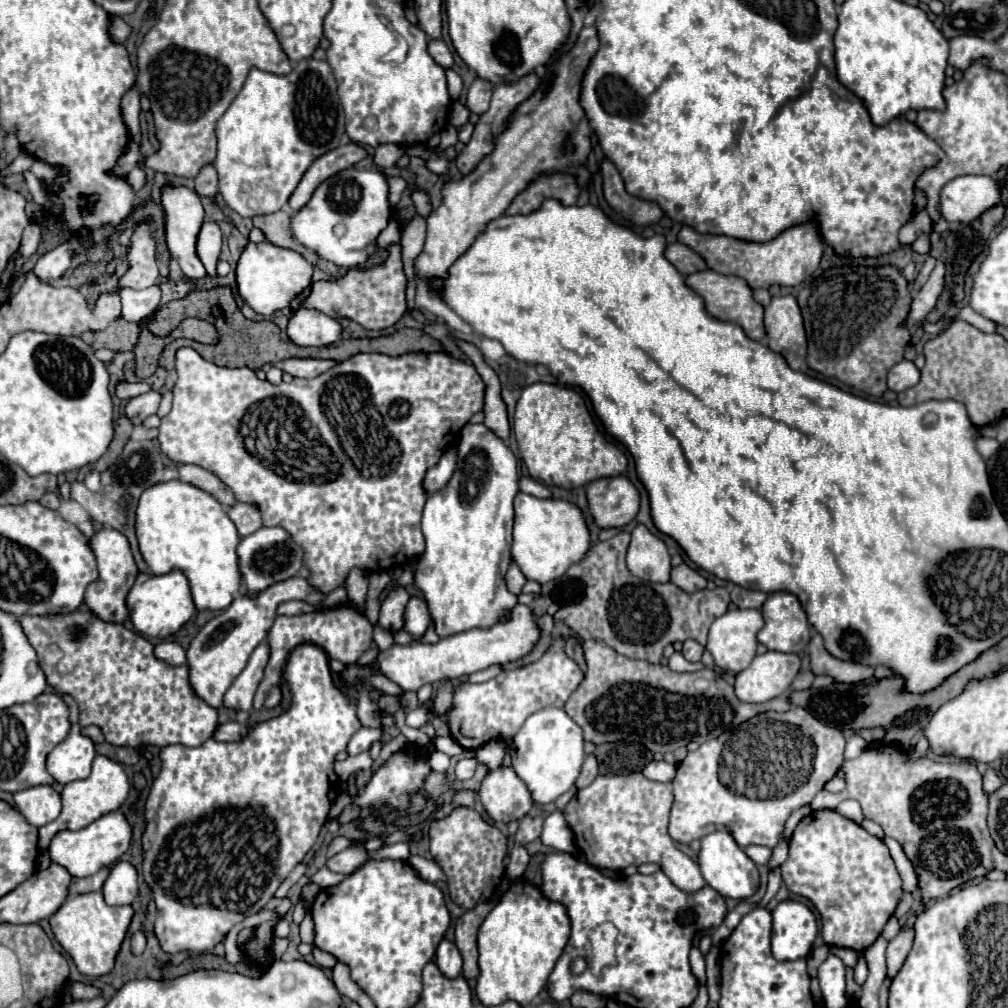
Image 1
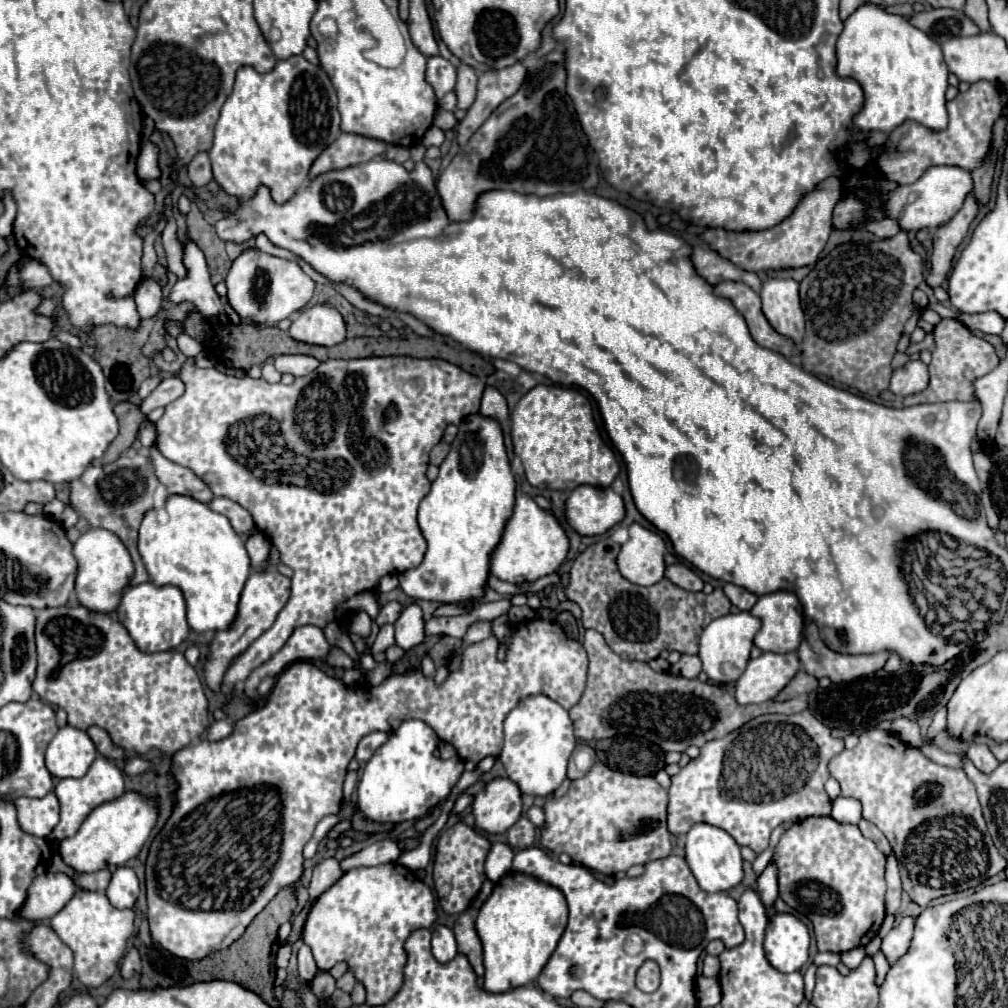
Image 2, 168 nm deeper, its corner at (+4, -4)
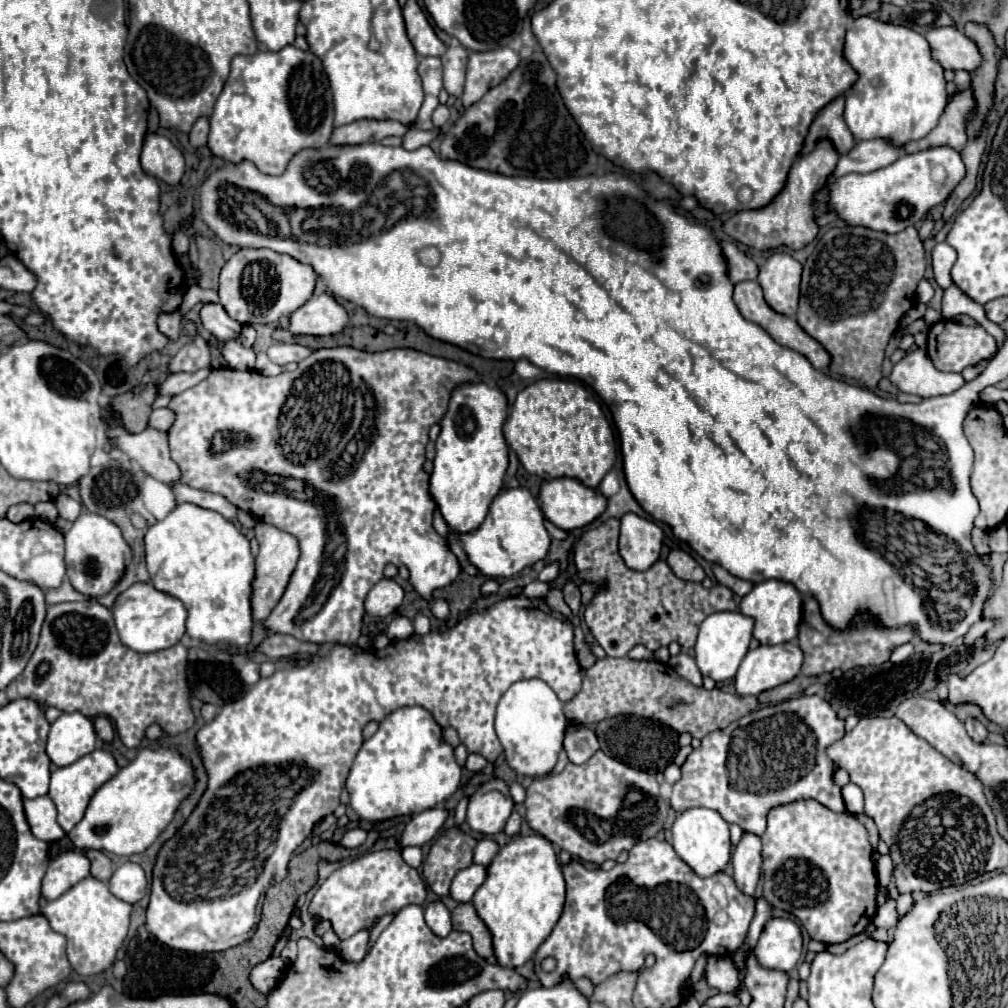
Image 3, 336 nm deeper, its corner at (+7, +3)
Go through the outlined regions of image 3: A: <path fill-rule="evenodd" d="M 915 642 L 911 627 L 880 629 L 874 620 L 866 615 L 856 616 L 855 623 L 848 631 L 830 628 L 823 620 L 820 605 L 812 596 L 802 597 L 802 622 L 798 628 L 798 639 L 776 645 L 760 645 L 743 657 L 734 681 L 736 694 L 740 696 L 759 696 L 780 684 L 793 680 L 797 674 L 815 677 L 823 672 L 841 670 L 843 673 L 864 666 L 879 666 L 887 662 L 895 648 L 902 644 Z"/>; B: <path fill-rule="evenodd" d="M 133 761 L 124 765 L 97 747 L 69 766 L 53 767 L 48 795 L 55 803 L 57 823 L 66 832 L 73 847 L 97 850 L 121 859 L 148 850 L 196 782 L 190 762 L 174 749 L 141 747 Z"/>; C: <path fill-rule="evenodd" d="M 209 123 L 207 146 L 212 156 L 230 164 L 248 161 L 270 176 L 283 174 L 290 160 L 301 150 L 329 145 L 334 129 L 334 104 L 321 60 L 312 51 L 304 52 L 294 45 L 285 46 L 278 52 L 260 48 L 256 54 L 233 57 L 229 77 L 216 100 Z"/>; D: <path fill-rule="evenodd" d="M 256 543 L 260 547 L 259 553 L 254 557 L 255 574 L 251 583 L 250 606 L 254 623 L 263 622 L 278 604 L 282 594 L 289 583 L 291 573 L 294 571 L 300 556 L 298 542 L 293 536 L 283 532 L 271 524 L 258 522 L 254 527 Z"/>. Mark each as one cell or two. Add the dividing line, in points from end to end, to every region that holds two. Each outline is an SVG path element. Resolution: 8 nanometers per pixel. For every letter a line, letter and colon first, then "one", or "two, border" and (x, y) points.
A: two, border (797, 640), (803, 655), (800, 672)
B: two, border (121, 765), (114, 776), (90, 798), (81, 818), (66, 833)
C: one
D: one

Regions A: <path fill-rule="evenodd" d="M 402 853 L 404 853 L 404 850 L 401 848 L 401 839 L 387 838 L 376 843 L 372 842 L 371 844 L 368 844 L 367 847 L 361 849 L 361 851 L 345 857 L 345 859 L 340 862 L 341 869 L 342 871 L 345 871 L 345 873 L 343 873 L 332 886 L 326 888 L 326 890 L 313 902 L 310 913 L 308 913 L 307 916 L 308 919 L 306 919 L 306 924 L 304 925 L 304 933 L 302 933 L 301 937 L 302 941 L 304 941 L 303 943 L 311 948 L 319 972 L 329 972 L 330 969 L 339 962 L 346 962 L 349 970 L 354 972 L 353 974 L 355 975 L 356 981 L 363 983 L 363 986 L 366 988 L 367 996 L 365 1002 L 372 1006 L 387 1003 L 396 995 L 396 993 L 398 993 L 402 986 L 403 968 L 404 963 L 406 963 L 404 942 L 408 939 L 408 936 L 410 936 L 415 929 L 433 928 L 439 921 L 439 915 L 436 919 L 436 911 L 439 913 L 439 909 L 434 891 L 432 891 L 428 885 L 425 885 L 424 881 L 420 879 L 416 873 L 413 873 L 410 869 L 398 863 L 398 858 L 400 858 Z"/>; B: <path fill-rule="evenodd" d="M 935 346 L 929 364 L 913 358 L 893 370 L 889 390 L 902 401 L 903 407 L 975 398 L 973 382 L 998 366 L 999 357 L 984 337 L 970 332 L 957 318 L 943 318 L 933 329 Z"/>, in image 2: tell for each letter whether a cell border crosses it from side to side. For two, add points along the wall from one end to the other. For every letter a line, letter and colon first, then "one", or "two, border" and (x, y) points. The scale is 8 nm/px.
A: two, border (397, 862), (392, 861), (371, 866), (360, 865), (348, 868), (345, 871)
B: two, border (927, 364), (929, 377), (927, 386), (921, 391), (909, 394), (901, 399)

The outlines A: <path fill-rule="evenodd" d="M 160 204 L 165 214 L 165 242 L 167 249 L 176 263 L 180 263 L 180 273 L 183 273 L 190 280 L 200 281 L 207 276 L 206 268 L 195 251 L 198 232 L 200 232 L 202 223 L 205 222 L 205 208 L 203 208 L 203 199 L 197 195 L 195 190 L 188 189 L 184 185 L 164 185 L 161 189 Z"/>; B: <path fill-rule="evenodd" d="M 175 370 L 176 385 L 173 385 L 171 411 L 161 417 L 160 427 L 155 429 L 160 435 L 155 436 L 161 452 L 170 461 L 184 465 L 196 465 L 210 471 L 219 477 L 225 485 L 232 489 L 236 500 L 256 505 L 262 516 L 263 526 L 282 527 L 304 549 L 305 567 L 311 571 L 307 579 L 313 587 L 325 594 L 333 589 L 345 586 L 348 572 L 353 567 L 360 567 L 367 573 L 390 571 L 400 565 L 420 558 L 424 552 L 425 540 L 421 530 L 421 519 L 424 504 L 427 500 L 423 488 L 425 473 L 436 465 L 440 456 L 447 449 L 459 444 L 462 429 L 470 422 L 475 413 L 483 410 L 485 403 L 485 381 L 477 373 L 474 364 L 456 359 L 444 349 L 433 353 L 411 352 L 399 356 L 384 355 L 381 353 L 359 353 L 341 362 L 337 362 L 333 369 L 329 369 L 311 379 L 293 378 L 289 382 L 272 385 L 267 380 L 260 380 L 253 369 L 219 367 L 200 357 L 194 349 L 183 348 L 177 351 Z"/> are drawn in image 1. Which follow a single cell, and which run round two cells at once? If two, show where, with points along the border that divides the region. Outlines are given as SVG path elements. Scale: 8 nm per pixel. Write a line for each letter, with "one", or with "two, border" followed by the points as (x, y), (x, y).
A: one
B: one

